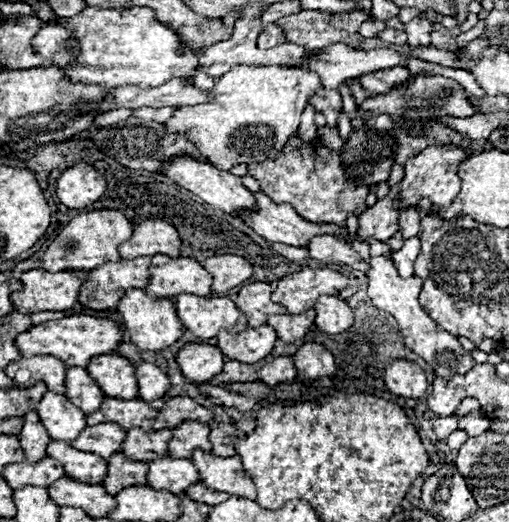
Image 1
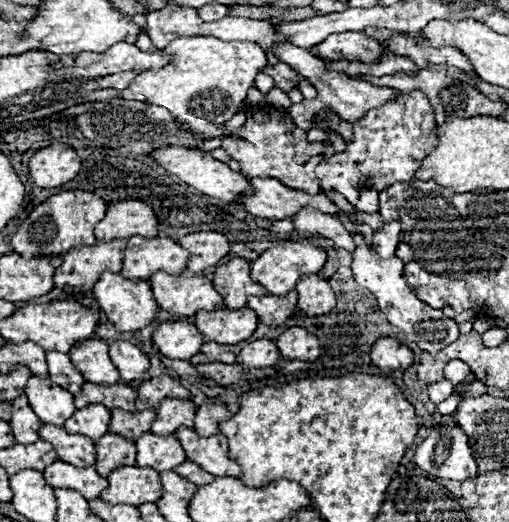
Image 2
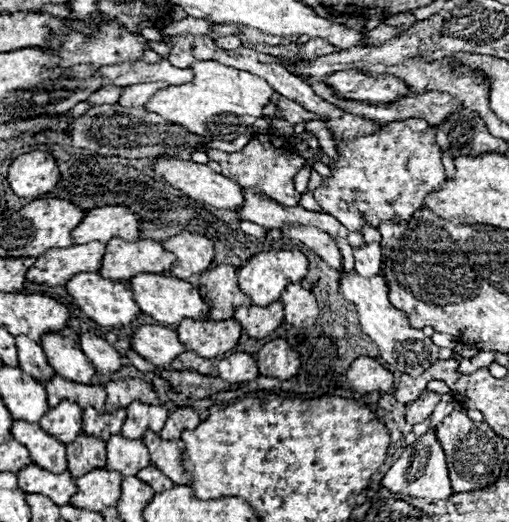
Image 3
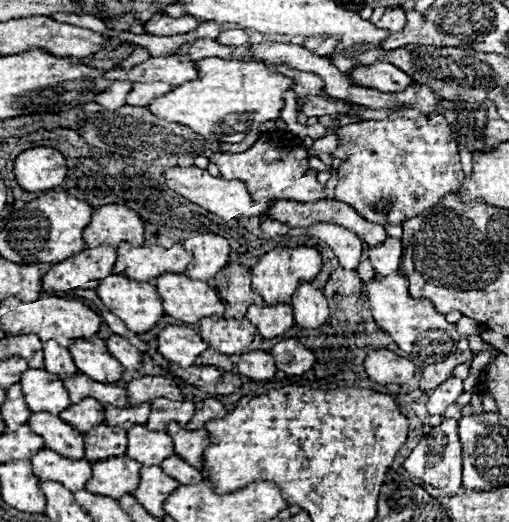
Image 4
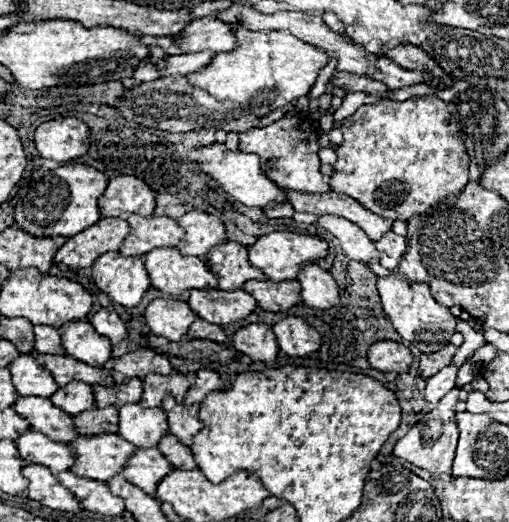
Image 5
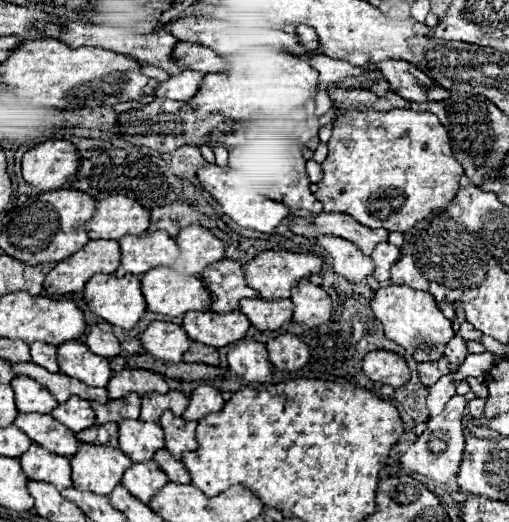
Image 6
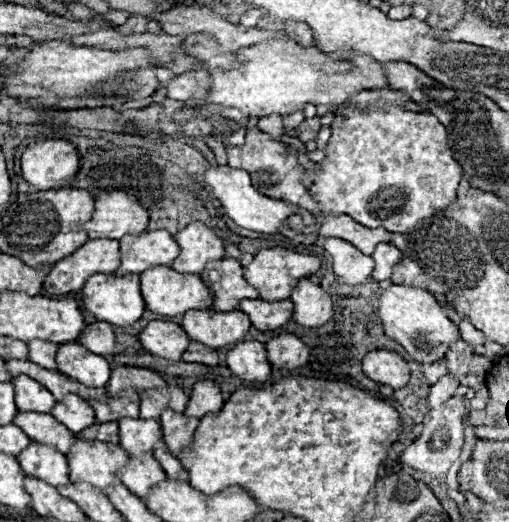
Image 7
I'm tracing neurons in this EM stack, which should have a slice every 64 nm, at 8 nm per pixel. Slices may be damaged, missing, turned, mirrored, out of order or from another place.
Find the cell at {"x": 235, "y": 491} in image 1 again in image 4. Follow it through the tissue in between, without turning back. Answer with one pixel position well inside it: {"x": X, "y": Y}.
{"x": 190, "y": 444}

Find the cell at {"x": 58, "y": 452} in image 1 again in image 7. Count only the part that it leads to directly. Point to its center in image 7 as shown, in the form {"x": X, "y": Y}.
{"x": 39, "y": 427}

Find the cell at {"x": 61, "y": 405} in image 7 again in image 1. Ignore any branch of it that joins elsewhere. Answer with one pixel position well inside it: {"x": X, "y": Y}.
{"x": 105, "y": 439}

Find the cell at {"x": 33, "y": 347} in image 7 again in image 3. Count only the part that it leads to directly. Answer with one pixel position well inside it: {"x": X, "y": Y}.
{"x": 31, "y": 355}

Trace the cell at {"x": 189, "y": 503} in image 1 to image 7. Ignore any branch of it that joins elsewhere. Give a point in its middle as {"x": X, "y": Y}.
{"x": 142, "y": 472}

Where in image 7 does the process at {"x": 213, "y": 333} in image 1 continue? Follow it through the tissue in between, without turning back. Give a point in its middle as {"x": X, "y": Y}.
{"x": 167, "y": 292}

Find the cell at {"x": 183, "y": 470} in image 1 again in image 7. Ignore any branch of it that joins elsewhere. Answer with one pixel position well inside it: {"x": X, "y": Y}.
{"x": 137, "y": 436}

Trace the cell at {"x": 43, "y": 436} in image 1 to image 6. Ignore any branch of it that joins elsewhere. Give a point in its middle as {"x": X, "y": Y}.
{"x": 4, "y": 411}

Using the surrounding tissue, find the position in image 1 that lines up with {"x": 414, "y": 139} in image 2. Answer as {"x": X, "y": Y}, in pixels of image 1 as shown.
{"x": 454, "y": 172}

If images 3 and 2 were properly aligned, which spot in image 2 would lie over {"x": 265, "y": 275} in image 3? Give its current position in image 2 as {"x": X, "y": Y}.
{"x": 279, "y": 266}

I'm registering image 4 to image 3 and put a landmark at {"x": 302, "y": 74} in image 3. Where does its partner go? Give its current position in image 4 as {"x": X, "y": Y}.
{"x": 316, "y": 66}

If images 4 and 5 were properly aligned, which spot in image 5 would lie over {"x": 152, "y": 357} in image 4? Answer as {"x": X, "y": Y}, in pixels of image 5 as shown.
{"x": 141, "y": 334}

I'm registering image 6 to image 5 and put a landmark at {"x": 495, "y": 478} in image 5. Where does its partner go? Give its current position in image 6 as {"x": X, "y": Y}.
{"x": 504, "y": 493}

